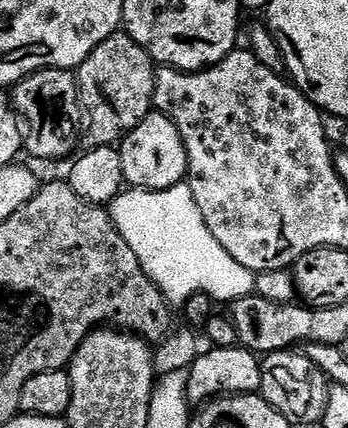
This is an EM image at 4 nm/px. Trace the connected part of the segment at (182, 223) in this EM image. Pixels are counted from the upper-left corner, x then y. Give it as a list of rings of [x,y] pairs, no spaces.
[[[186,182],[157,192],[121,191],[110,205],[110,215],[130,250],[138,254],[142,270],[173,305],[183,305],[199,292],[205,292],[216,302],[240,300],[255,293],[257,273],[234,262],[234,258],[222,250],[218,238],[210,234]]]

